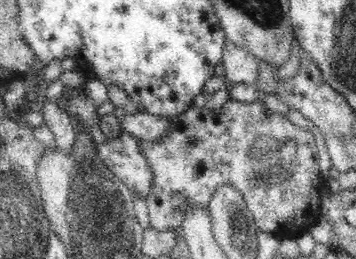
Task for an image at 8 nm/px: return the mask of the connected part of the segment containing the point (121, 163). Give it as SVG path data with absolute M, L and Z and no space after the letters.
M121 130L122 134L98 145L98 155L133 193L139 192L147 198L151 189L151 172L146 157L139 150L139 139Z

